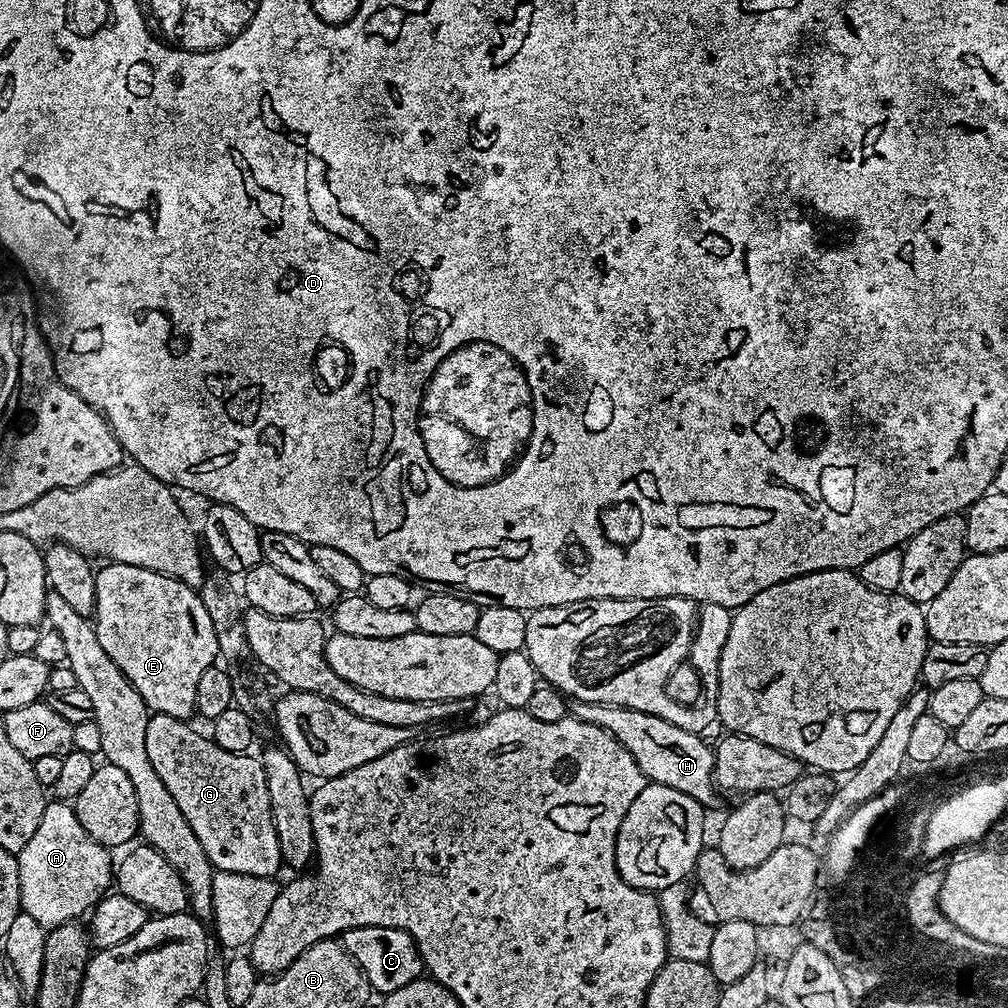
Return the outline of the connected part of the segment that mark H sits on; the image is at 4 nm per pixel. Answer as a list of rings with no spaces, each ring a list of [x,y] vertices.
[[[577,700],[571,705],[570,712],[577,720],[590,722],[609,732],[631,754],[634,762],[638,762],[642,774],[651,783],[670,786],[670,790],[678,790],[694,798],[705,809],[712,810],[715,806],[718,797],[714,776],[716,753],[697,733],[682,730],[682,726],[674,726],[654,714],[619,708],[613,704]]]

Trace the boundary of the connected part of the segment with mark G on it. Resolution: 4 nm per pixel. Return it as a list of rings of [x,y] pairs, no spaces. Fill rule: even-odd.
[[[166,714],[149,715],[146,754],[150,754],[150,762],[154,762],[158,778],[162,778],[166,790],[174,794],[178,810],[182,810],[186,822],[190,822],[190,830],[194,830],[198,842],[202,842],[202,850],[206,850],[216,872],[275,877],[276,871],[282,868],[282,861],[278,834],[274,830],[274,818],[270,810],[270,794],[266,791],[266,774],[259,759],[252,754],[222,750],[222,746],[214,743],[205,733],[203,736],[195,732],[192,726],[191,723],[170,718]]]

